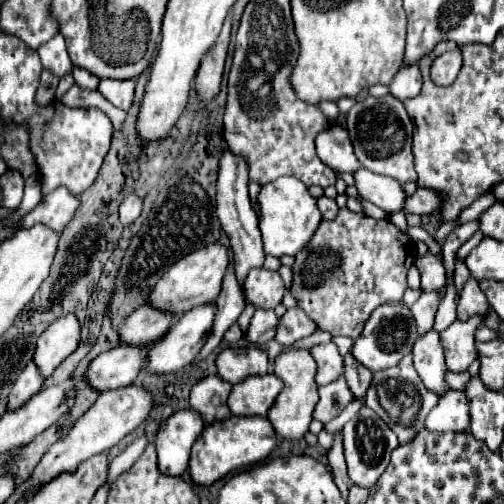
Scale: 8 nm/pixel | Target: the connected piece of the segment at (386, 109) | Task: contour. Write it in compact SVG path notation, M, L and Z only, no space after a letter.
M386 94L382 98L368 96L364 102L356 102L350 112L346 114L346 126L350 132L350 140L354 146L354 152L360 160L360 164L382 176L390 176L394 180L402 182L416 182L416 170L414 170L414 156L412 156L412 120L404 108L404 104L394 98L392 94Z

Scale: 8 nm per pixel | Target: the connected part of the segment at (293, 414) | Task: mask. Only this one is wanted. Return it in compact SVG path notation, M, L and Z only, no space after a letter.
M288 348L282 350L274 360L274 374L284 382L284 388L280 396L276 398L276 404L272 406L272 412L268 412L268 420L272 422L276 434L284 440L298 440L306 434L310 422L312 422L312 410L318 400L318 386L316 386L316 360L308 350L302 348Z

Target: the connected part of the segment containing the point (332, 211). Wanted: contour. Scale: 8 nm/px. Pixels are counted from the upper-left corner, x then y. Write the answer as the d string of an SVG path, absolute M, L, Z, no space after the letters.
M320 196L320 198L316 200L316 204L318 204L318 208L320 208L320 212L322 212L322 218L324 218L324 220L332 220L332 218L336 218L338 206L336 206L336 202L334 202L332 198Z

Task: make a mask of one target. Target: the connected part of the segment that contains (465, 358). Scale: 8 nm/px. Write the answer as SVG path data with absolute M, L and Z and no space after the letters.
M472 316L472 320L450 324L440 336L446 352L446 368L450 372L466 372L468 366L476 360L476 330L484 324L482 316Z

